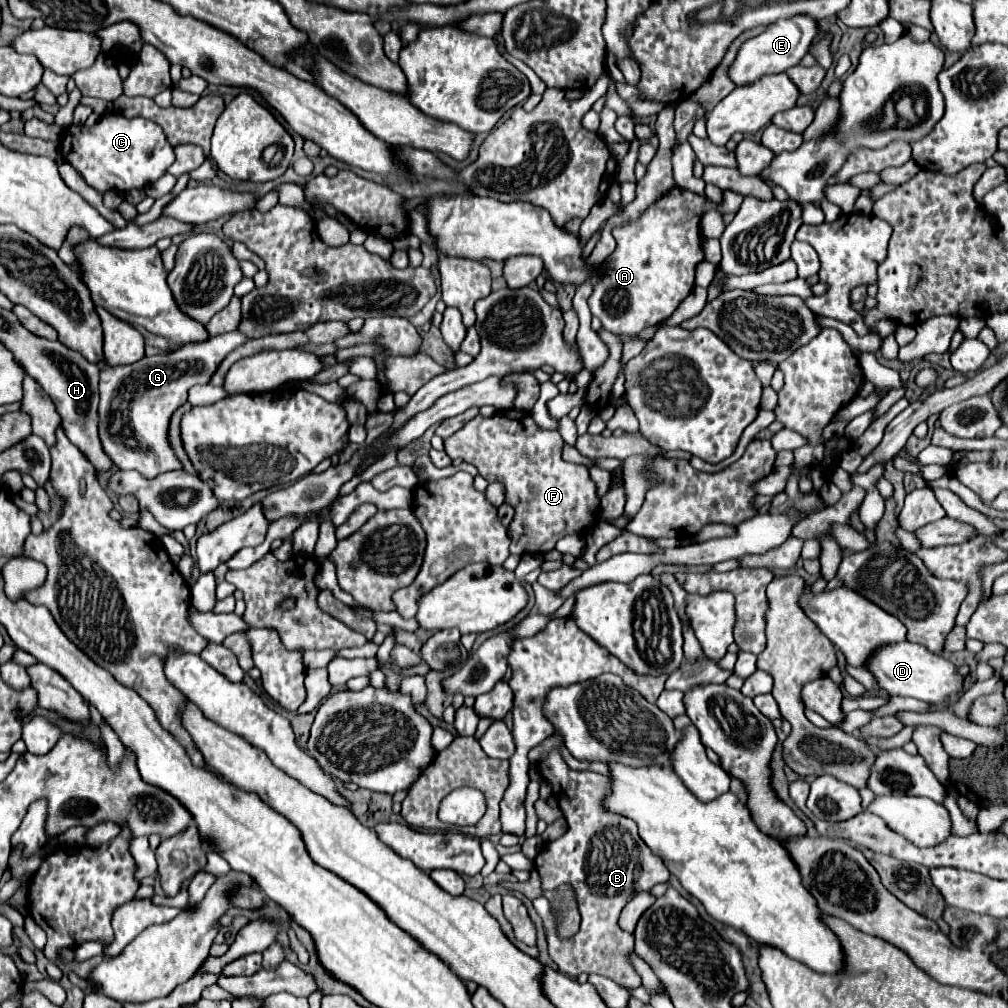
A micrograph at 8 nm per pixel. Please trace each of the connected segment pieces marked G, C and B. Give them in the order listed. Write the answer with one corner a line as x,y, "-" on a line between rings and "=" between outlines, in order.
233,330
229,334
221,334
215,338
209,338
199,344
187,344
179,348
177,352
169,354
157,354
157,356
145,356
143,360
129,364
129,366
107,366
101,364
101,382
99,382
99,392
101,392
101,404
99,404
99,436
103,442
103,450
107,456
117,462
115,466
119,470
137,470
145,478
155,478
157,474
171,472
171,470
181,470
183,464
175,456
171,444
169,444
169,422
173,412
187,402
187,392
195,384
209,384
211,376
215,374
217,366
223,362
223,358
235,350
239,344
247,342
247,338
239,332
=
117,112
103,114
93,126
69,126
61,138
61,152
99,194
105,194
107,190
127,192
131,188
145,188
161,178
175,162
173,146
161,126
145,118
125,118
=
549,752
543,762
537,766
539,774
543,780
547,780
553,788
553,796
555,800
559,802
559,808
569,824
569,830
549,842
541,854
537,854
535,858
535,868
543,880
543,888
547,890
555,890
559,888
561,884
569,884
575,892
575,900
577,900
577,906
579,906
579,914
581,914
581,928
575,936
571,938
561,938
557,934
557,926
551,926
551,904
547,898
537,898
533,900
533,906
537,910
537,914
543,918
545,922
545,930
547,930
547,942
549,942
549,954
553,958
553,962
559,966
559,970
563,974
569,974
573,978
577,978
581,972
587,972
587,974
601,974
605,978
611,978
615,980
617,984
625,986
625,988
637,988
641,986
641,976
635,972
631,960
629,960
629,954
633,950
633,934
627,934
623,930
617,928
617,918
621,914
621,910
625,908
625,904
629,902
629,898
633,898
633,894
637,892
647,892
651,890
655,884
661,884
661,882
669,882
669,870
663,866
663,860
659,856
655,856
647,844
639,838
637,834
637,824
629,818
623,818
623,816
617,816
613,812
607,812
603,806
601,806
601,796
605,796
605,792
609,790
609,780
607,776
601,776
601,774
595,774
595,772
575,772
571,770
561,752

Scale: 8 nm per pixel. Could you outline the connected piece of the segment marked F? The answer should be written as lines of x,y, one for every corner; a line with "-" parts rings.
505,410
497,412
491,418
483,418
481,414
467,422
459,432
455,432
449,440
445,440
445,452
451,460
461,458
473,466
477,466
479,474
489,480
501,480
507,488
505,502
515,508
515,520
508,526
511,536
511,554
523,556
523,554
539,554
553,550
557,540
567,534
579,534
585,536
597,522
597,510
599,510
599,498
595,482
589,478
589,470
579,464
565,462
561,458
561,446
563,438
553,430
541,430
531,414
519,412
519,410

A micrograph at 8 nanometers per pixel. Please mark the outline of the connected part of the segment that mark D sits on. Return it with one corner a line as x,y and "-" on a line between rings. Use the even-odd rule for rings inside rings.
897,642
883,646
879,652
875,650
875,656
865,664
865,668
873,674
879,688
889,696
909,696
923,702
947,702
951,700
951,694
959,692
963,686
963,678
949,660
913,642

